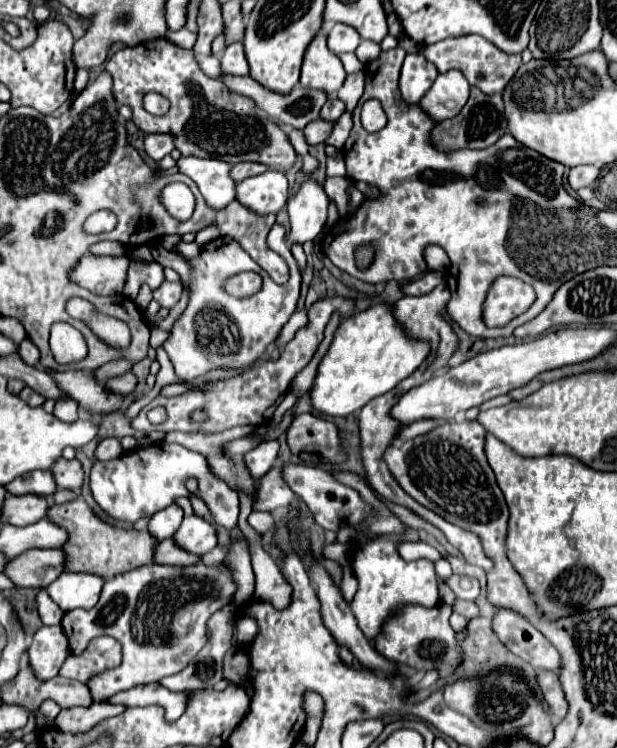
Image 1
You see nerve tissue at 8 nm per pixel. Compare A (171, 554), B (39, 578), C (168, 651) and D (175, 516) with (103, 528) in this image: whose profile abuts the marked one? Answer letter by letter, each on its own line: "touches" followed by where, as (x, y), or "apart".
A: touches (154, 551)
B: touches (66, 557)
C: touches (129, 570)
D: touches (152, 535)

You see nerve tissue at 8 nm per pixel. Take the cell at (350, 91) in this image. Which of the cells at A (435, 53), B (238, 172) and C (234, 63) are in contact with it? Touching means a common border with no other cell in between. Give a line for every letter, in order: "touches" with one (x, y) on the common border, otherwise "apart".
A: apart
B: apart
C: apart

